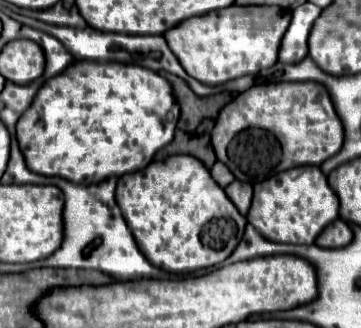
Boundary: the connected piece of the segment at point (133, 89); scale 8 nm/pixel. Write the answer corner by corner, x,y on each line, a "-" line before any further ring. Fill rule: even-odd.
74,62
72,66
68,66
68,70
64,70
64,74
58,74
56,78
50,78
38,90
32,106
18,120
16,134
18,134
20,150
22,150
24,158
26,158
26,166
32,172
42,174
42,176
60,176
60,178
66,178
66,180
70,180
74,184
100,184
110,176
124,176
124,174
130,174
130,172
136,172
136,170
142,170
144,166
148,166
152,162
154,154
160,148
164,148
164,146
168,146
172,142
176,124
178,124
178,102
176,102
176,98
172,94
170,82
164,76
160,76
158,72
144,70
142,66
120,64
120,62

